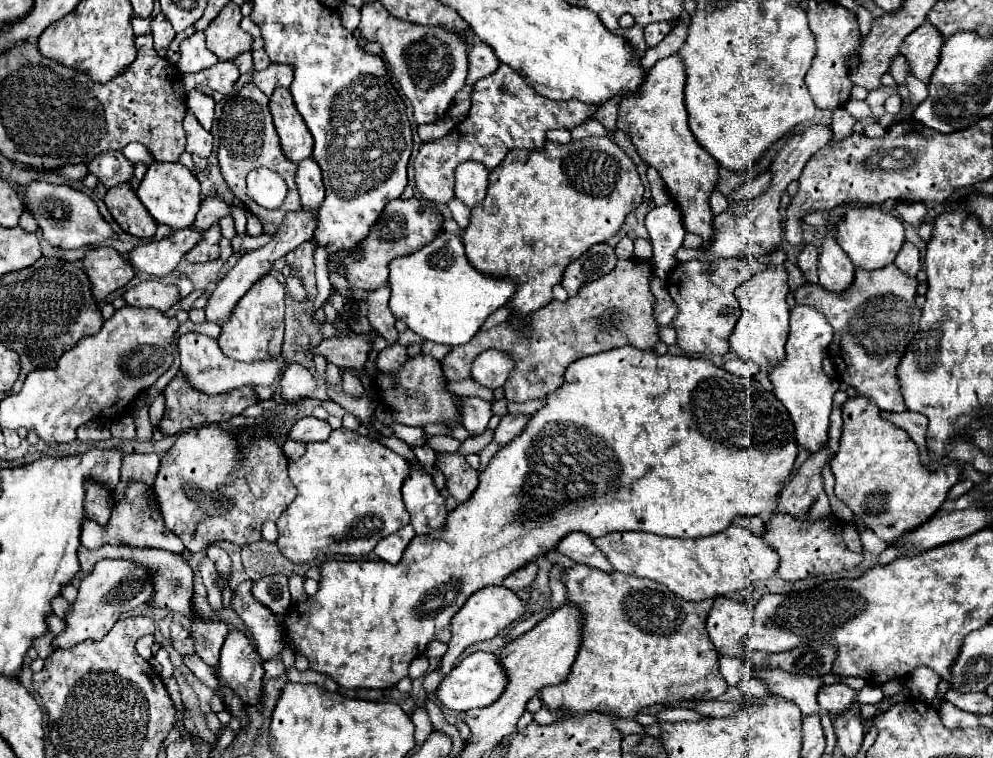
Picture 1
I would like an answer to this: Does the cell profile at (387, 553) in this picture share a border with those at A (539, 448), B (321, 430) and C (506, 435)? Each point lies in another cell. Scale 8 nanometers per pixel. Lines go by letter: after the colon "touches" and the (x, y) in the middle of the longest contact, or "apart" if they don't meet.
A: touches (401, 555)
B: apart
C: apart

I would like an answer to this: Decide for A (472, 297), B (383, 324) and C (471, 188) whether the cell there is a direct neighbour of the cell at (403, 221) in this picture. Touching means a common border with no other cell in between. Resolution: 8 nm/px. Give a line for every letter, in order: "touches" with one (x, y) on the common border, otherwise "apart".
A: touches (410, 253)
B: touches (373, 289)
C: apart

